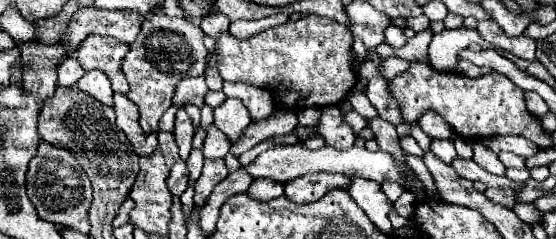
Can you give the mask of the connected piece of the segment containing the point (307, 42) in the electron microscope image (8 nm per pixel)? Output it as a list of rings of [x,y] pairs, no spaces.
[[[304,16],[296,22],[286,22],[268,30],[262,30],[248,40],[238,40],[230,32],[222,32],[216,42],[216,68],[224,82],[246,82],[272,92],[274,102],[282,110],[304,110],[304,108],[324,108],[334,106],[344,100],[356,82],[356,72],[352,70],[352,32],[328,18]]]

